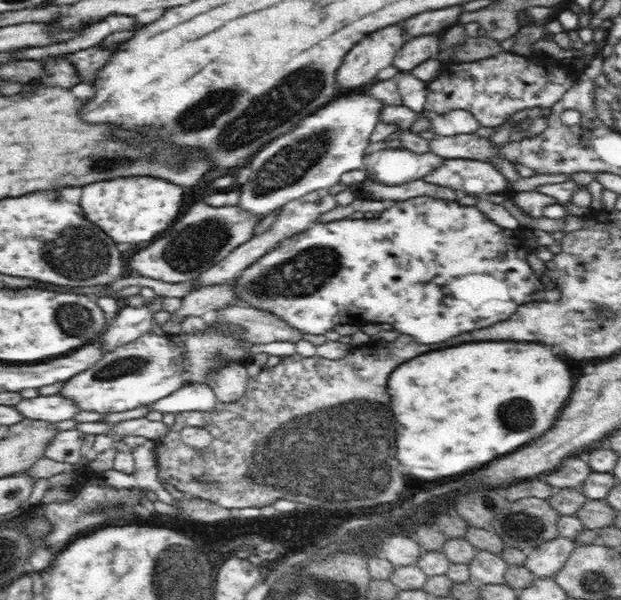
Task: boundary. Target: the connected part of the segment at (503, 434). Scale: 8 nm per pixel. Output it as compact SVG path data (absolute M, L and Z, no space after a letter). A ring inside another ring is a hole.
M473 342L473 344L463 344L457 348L445 348L445 350L437 350L437 352L429 352L423 356L417 356L401 366L397 366L397 370L393 370L393 374L388 378L388 393L390 394L391 410L395 414L397 420L397 460L403 466L405 474L417 476L421 480L435 480L441 476L455 476L455 474L463 474L469 472L473 468L479 468L479 464L487 464L499 456L511 454L515 452L513 448L519 448L527 442L531 442L533 438L545 435L560 416L562 408L569 400L573 392L573 378L571 372L567 368L567 364L563 360L559 360L547 346L543 344L519 344L519 342Z

